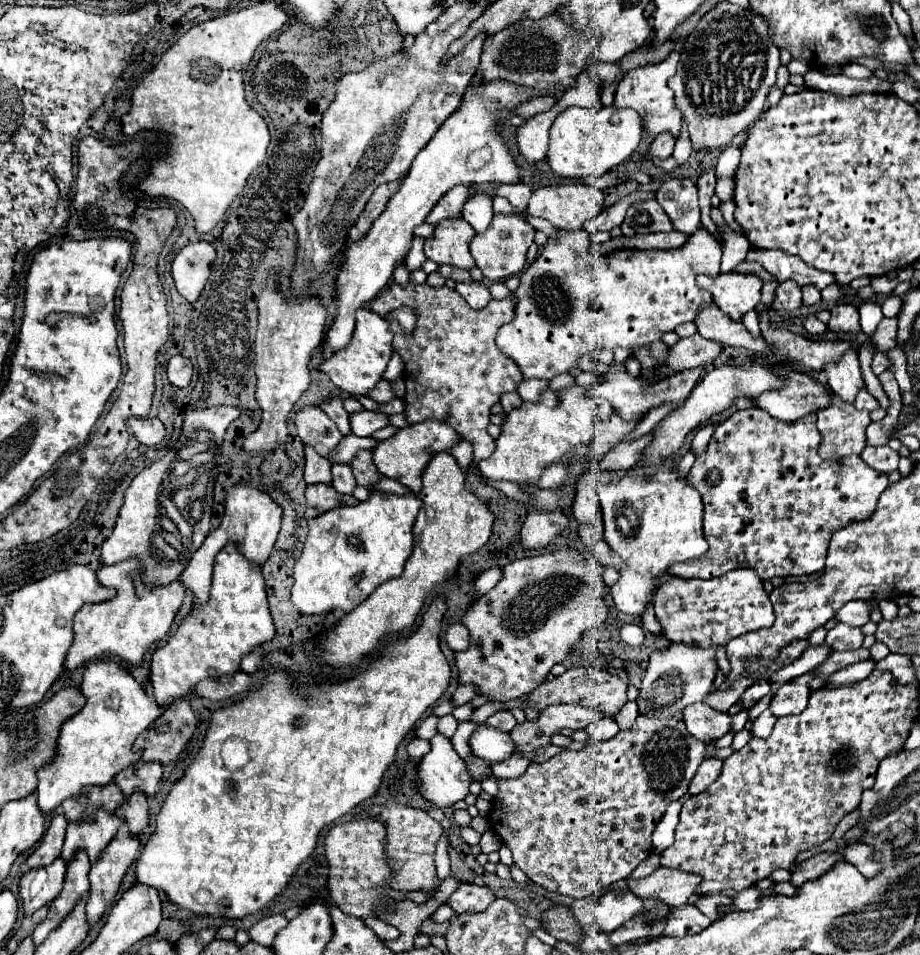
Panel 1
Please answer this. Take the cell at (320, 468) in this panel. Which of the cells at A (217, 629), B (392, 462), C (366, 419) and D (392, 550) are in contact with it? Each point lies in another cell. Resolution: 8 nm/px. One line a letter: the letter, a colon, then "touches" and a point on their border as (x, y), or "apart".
A: apart
B: apart
C: apart
D: apart

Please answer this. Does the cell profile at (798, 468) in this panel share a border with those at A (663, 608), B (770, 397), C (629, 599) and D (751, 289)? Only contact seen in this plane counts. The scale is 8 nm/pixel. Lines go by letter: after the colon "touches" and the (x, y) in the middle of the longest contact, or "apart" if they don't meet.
A: touches (720, 575)
B: touches (782, 419)
C: touches (702, 528)
D: apart

